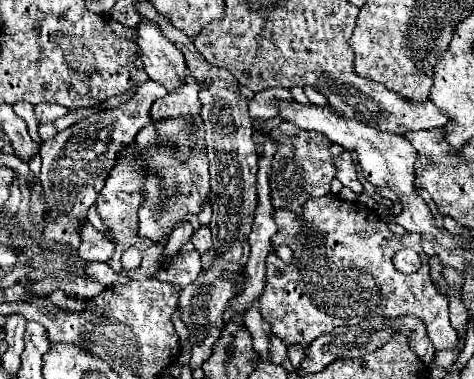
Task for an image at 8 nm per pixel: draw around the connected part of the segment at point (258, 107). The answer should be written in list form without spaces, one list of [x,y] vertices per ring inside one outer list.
[[[265,89],[249,99],[249,115],[253,119],[271,119],[277,117],[279,109],[275,109],[275,97],[283,97],[283,101],[293,101],[289,89]]]

